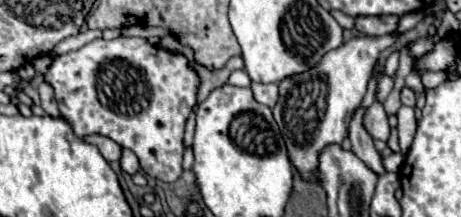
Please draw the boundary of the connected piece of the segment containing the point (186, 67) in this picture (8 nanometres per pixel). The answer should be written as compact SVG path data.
M116 37L110 41L94 39L78 51L54 57L46 71L46 79L54 87L62 117L72 123L72 129L78 137L94 133L110 137L120 147L134 151L140 159L140 167L160 181L176 181L182 175L184 127L186 119L196 107L196 95L200 87L200 75L182 53L150 45L144 37Z

